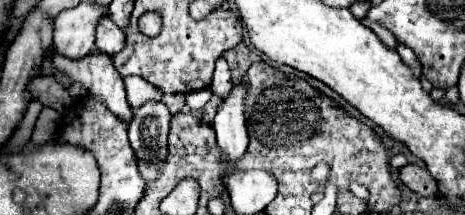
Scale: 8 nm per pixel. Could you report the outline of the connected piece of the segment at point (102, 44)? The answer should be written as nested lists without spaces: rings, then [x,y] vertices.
[[[104,18],[100,24],[98,24],[98,30],[96,30],[96,48],[100,52],[106,52],[110,56],[118,54],[122,48],[124,48],[124,32],[110,20],[110,18]]]

